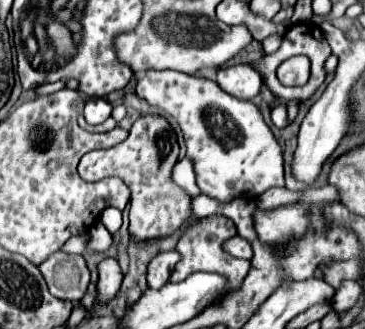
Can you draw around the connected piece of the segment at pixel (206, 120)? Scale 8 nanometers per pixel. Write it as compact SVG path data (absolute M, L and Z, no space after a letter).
M143 71L139 73L137 83L137 95L145 99L151 107L161 109L165 115L171 115L185 137L187 155L195 163L197 173L197 185L201 187L201 193L229 201L235 197L251 197L255 199L269 187L283 187L283 157L281 147L275 141L271 129L263 121L261 111L251 101L239 101L225 93L215 81L201 79L195 75L185 75L179 71Z

